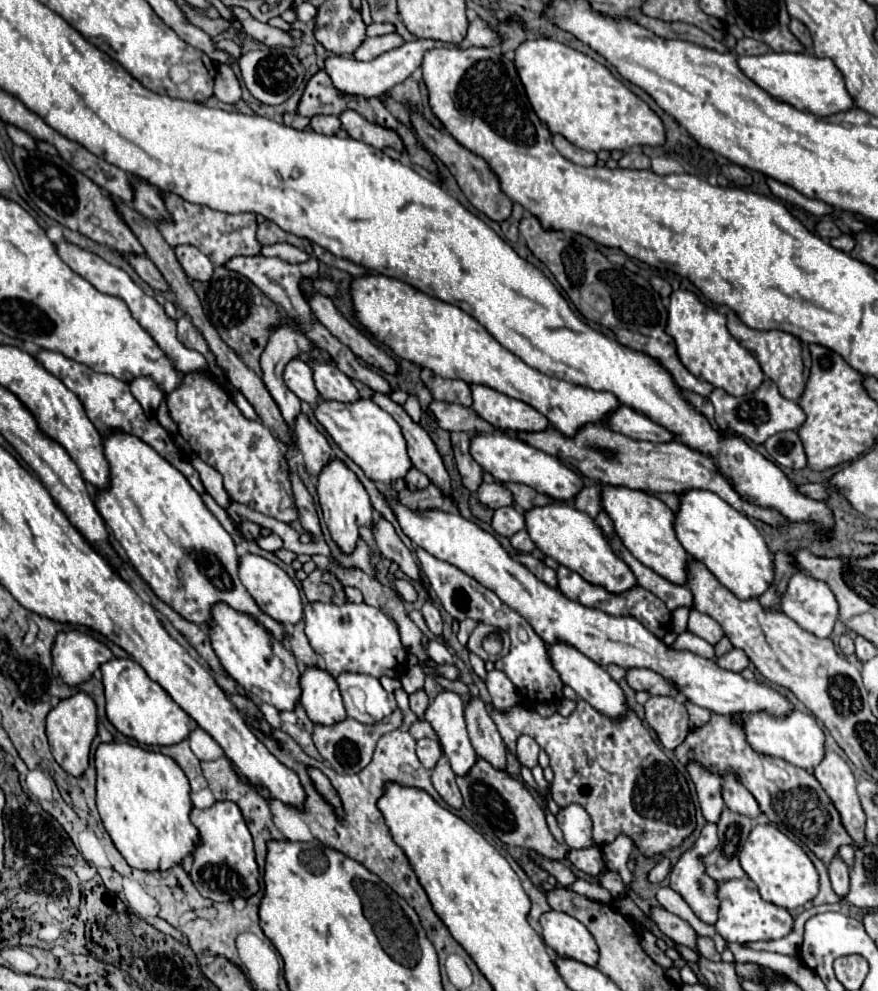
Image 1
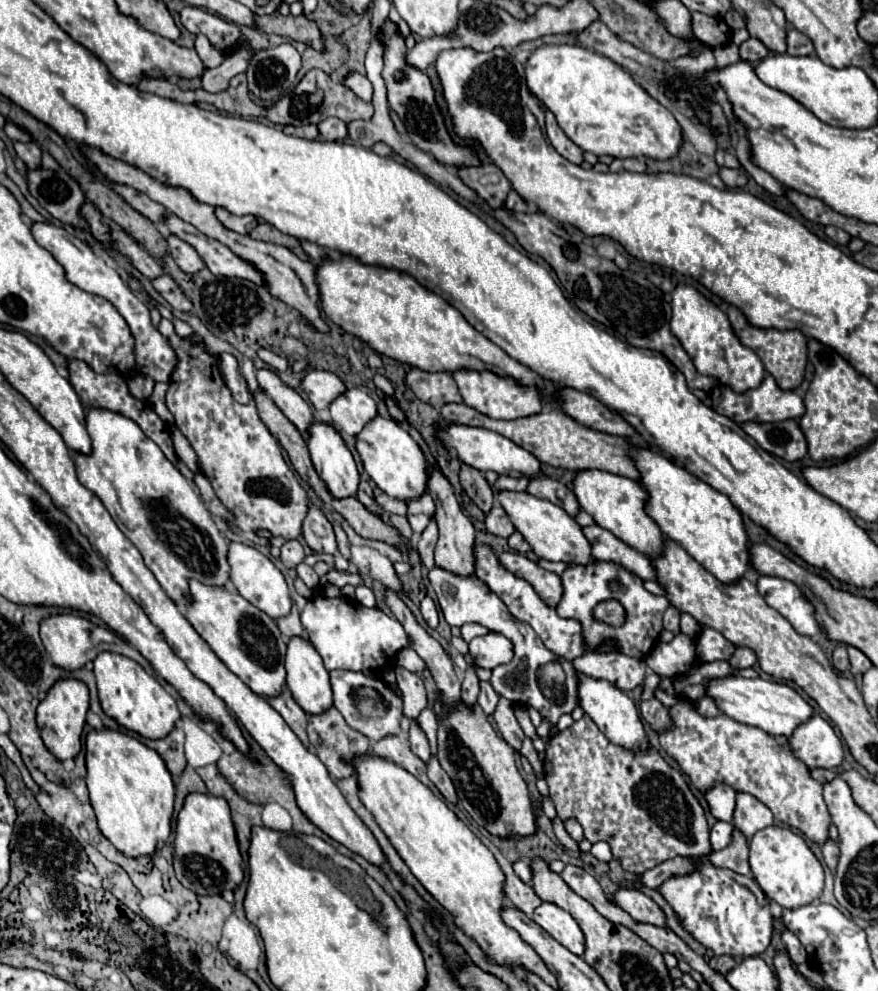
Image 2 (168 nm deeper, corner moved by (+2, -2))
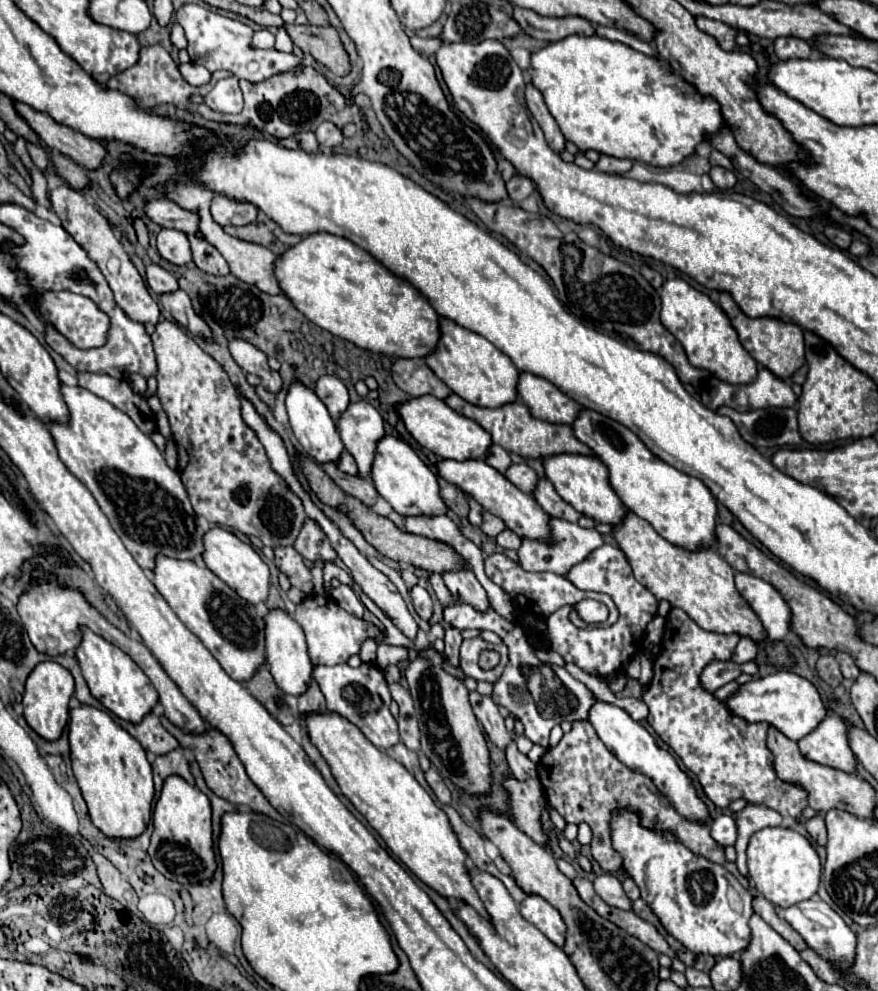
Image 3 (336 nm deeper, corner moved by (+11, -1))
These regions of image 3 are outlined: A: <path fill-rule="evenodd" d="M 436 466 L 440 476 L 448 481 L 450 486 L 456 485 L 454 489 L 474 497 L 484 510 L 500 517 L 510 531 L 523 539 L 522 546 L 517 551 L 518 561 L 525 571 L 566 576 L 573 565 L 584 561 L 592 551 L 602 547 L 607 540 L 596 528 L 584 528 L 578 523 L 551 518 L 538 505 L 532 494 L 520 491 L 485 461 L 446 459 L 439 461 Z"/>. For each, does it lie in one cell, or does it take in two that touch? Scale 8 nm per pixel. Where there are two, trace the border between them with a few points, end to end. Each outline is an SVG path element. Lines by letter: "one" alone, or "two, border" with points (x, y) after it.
A: two, border (551, 518), (549, 520), (550, 543), (532, 538), (525, 538), (523, 540)

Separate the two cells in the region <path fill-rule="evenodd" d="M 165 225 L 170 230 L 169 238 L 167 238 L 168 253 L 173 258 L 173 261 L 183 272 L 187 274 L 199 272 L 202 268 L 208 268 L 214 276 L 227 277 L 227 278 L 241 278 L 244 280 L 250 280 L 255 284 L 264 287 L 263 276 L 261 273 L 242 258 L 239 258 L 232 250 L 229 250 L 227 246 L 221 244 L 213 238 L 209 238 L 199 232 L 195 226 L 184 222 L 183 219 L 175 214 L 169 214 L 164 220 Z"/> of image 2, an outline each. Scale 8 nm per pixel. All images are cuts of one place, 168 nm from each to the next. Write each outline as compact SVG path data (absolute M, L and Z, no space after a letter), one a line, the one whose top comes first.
M175 214L166 216L164 223L171 234L178 236L178 238L195 248L197 254L203 259L205 266L214 276L241 278L264 287L261 273L249 262L239 258L237 254L221 244L221 242L203 235L195 226L184 222Z
M170 234L169 238L167 238L168 245L168 253L173 258L173 261L183 272L187 274L199 272L202 268L206 268L203 259L193 246L190 246L178 236L174 236L174 234Z

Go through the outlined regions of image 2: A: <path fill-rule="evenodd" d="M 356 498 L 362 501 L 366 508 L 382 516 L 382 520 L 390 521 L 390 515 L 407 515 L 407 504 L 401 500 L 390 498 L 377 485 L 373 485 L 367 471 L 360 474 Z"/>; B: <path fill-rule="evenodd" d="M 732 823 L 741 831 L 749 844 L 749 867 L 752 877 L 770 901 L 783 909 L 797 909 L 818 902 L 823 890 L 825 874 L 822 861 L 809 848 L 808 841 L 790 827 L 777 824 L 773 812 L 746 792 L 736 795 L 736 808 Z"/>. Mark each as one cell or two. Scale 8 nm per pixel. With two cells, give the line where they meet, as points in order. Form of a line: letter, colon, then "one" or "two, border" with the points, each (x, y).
A: two, border (374, 485), (371, 498), (389, 515)
B: two, border (776, 824), (774, 823), (760, 829), (750, 839), (749, 844)

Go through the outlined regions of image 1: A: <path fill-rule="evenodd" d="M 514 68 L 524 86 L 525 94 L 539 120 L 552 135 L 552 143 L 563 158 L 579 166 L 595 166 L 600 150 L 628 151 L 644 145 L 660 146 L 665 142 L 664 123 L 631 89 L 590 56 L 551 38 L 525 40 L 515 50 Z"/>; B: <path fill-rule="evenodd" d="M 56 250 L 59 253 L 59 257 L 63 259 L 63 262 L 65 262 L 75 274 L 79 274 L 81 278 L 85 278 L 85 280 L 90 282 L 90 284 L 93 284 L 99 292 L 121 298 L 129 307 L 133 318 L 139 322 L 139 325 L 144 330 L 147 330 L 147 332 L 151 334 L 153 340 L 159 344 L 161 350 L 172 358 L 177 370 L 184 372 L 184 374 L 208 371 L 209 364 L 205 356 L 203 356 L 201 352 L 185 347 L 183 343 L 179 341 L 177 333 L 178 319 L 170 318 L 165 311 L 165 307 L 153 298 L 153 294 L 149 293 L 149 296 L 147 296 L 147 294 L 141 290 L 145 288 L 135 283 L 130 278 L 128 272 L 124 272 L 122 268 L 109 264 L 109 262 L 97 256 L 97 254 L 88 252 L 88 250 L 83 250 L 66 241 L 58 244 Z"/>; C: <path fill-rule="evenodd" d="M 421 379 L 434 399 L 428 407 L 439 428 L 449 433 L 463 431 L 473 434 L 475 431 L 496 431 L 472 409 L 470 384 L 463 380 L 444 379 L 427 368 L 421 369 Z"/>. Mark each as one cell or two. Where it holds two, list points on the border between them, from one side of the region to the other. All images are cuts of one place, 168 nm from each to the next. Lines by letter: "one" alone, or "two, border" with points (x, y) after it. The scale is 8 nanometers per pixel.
A: two, border (552, 135), (558, 133), (582, 149), (596, 153)
B: one
C: two, border (434, 400), (440, 399), (471, 408)

